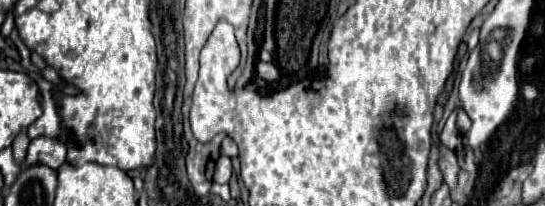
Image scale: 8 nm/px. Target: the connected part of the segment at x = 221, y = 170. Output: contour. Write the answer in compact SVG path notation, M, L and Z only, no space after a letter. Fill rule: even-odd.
M222 155L218 161L216 161L216 171L214 171L214 181L216 183L228 183L230 181L230 175L232 175L232 163L226 155Z

